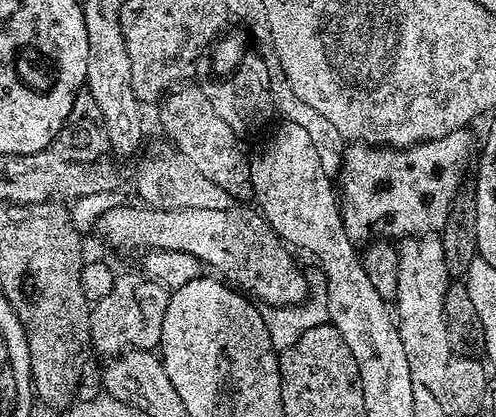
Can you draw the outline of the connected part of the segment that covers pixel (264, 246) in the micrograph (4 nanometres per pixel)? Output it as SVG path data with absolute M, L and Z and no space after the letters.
M116 203L97 223L97 233L113 248L185 251L202 261L208 270L224 273L219 275L264 306L299 305L306 300L308 274L299 270L298 263L291 258L292 250L275 234L258 208L233 203L225 211L205 211L201 207L152 209L142 203L134 204Z

